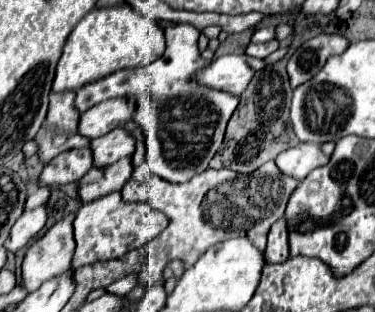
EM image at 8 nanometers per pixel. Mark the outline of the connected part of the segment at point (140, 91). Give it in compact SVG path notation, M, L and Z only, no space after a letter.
M175 24L165 28L167 50L165 54L143 68L119 70L109 74L107 78L93 82L91 86L83 86L77 90L75 104L81 112L89 110L97 102L115 96L133 96L139 100L139 108L135 114L135 122L145 132L147 146L147 164L149 170L163 180L169 182L187 182L195 174L209 168L209 160L217 154L225 126L235 112L239 98L231 94L223 94L219 90L207 90L195 82L191 82L195 70L207 66L197 48L199 32L191 24Z

